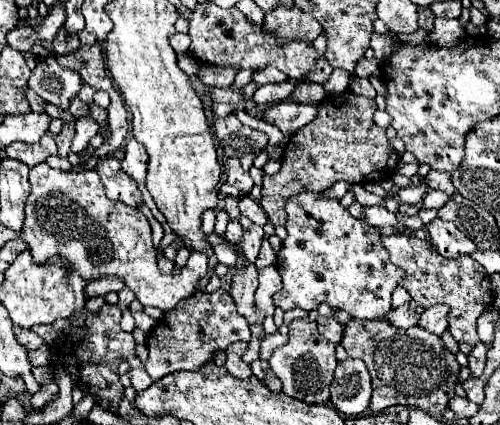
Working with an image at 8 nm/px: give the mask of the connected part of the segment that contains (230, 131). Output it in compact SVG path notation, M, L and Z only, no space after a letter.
M228 114L226 118L216 118L212 128L216 140L224 148L224 154L238 158L244 170L252 168L254 156L258 156L268 144L268 136L264 132L242 124L234 114Z

